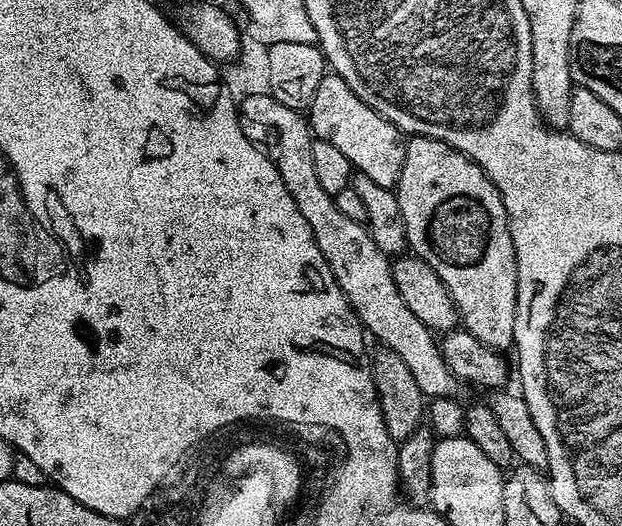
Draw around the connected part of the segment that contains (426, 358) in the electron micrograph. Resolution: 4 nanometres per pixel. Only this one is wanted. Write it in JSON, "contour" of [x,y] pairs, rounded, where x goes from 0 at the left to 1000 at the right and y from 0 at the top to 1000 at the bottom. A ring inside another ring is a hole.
{"contour":[[[432,177],[391,188],[386,219],[397,240],[412,238],[431,247],[434,264],[424,272],[426,281],[434,287],[444,283],[439,300],[444,321],[450,337],[457,337],[457,352],[463,352],[463,367],[469,367],[476,397],[482,397],[482,405],[489,405],[489,420],[502,428],[508,466],[514,466],[521,496],[527,496],[584,624],[596,639],[601,635],[613,658],[638,671],[650,694],[662,702],[662,717],[669,717],[669,732],[675,732],[680,753],[728,753],[733,722],[714,686],[706,646],[699,631],[685,622],[682,610],[675,610],[675,603],[656,587],[656,580],[650,580],[650,565],[643,565],[637,549],[629,494],[608,471],[605,458],[598,458],[588,426],[553,413],[553,405],[540,397],[537,373],[521,367],[521,357],[514,354],[502,308],[506,259],[498,247],[494,221],[476,207],[463,207],[463,200],[450,200],[450,192]]]}

